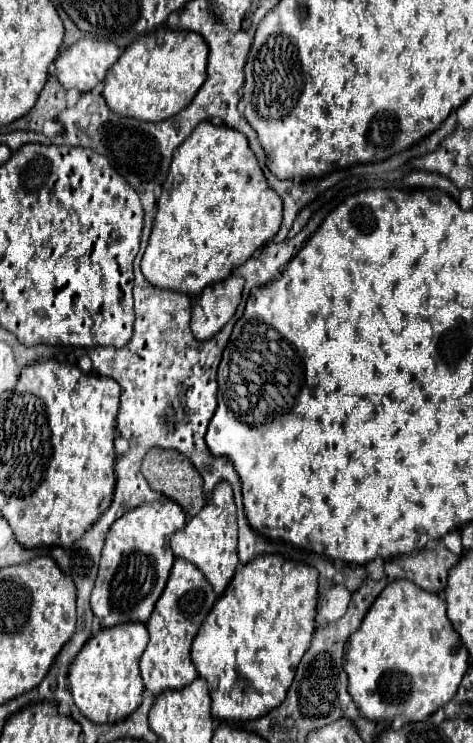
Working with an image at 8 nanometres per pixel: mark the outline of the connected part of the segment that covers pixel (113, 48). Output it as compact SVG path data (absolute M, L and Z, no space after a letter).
M79 39L65 49L55 61L55 77L65 89L91 91L105 79L107 69L119 59L121 51L115 43L97 39Z

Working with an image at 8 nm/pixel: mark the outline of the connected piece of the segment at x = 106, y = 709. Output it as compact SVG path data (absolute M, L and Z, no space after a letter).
M123 623L95 633L69 665L69 689L79 711L93 723L115 723L141 705L143 679L139 659L149 643L145 623Z

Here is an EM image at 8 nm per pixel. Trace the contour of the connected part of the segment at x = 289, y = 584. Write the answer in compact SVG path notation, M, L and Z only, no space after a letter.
M259 555L255 557L253 561L249 561L247 565L243 565L231 579L229 587L225 589L225 593L217 599L215 607L209 611L207 619L203 621L203 625L199 627L199 633L193 641L193 647L191 647L191 659L199 671L199 675L203 679L207 679L209 683L209 691L211 691L211 701L213 701L213 707L211 707L211 713L217 717L217 719L223 719L223 721L229 721L229 719L235 719L235 721L249 721L249 719L257 719L257 717L263 717L265 713L269 713L273 707L277 707L283 699L285 699L285 693L295 677L295 667L299 665L303 653L307 651L309 643L311 643L311 637L313 637L313 631L315 631L315 605L317 605L317 569L311 567L311 565L305 565L301 561L293 561L293 559L287 559L283 555Z

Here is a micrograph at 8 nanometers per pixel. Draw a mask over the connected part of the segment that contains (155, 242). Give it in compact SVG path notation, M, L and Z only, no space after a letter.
M203 121L173 155L141 271L159 289L199 295L273 239L281 217L281 197L267 185L247 137Z

